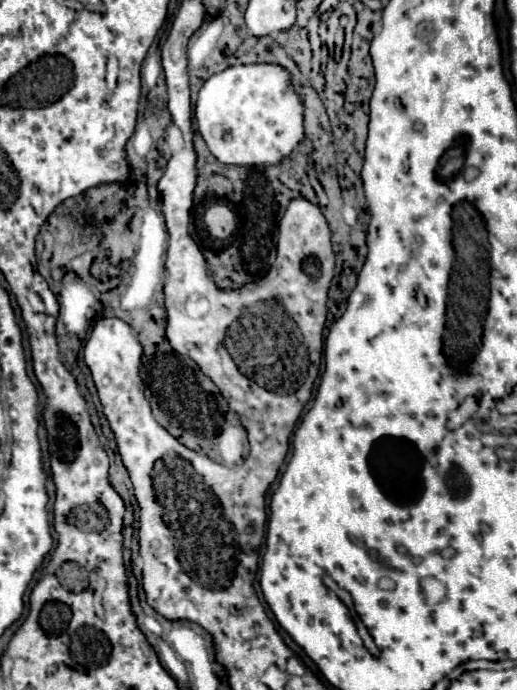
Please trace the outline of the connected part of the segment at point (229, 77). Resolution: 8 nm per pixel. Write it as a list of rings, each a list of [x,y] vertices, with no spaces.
[[[233,65],[209,77],[197,95],[195,119],[209,151],[227,165],[275,165],[305,137],[301,101],[289,83],[289,71],[279,65]]]

